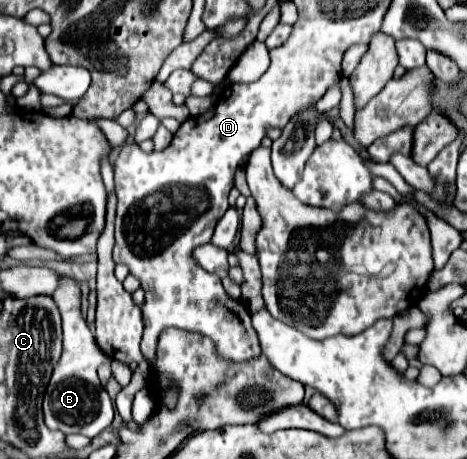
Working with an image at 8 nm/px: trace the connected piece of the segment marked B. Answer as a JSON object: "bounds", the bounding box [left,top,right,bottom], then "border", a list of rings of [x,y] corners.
{"bounds":[44,276,114,438],"border":[[[64,276],[60,288],[52,296],[62,314],[64,328],[64,350],[52,372],[50,384],[44,394],[44,420],[52,430],[60,430],[64,434],[84,434],[88,438],[98,436],[112,424],[114,404],[106,390],[102,390],[96,368],[102,362],[110,362],[110,358],[98,348],[90,328],[86,326],[80,314],[80,286],[76,280]]]}

